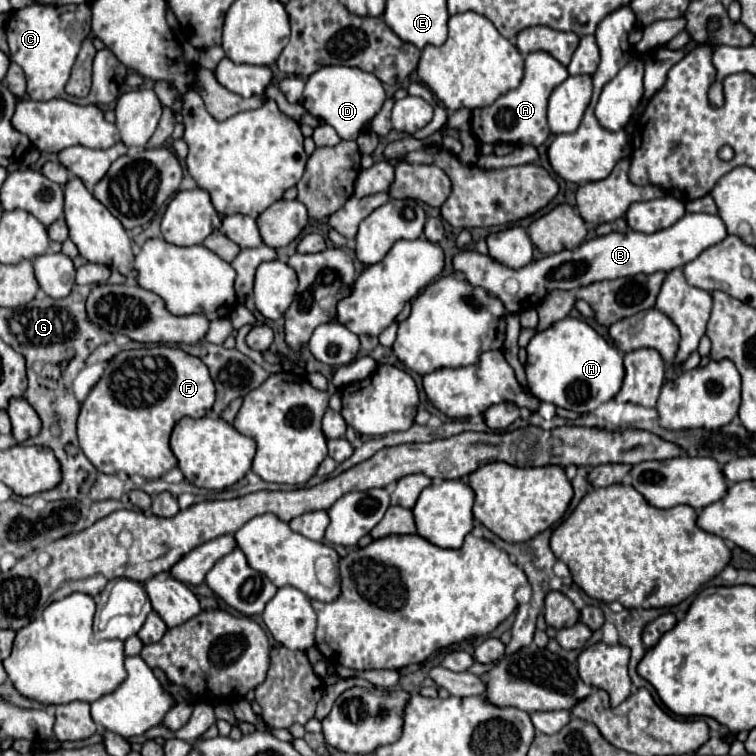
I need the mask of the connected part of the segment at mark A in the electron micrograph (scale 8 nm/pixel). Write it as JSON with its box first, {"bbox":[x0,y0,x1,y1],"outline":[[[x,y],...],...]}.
{"bbox":[472,52,568,146],"outline":[[[532,52],[526,56],[524,66],[524,78],[518,88],[502,94],[494,104],[488,108],[476,108],[472,110],[472,132],[480,142],[496,144],[496,142],[508,142],[508,144],[532,144],[540,146],[550,136],[550,128],[546,122],[546,102],[550,92],[562,84],[568,78],[568,70],[550,54],[546,52]]]}

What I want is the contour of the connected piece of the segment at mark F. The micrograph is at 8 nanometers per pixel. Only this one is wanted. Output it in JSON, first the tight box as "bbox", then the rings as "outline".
{"bbox":[78,346,214,480],"outline":[[[154,346],[154,348],[140,348],[140,350],[126,350],[126,352],[120,352],[114,356],[114,360],[110,360],[108,368],[104,370],[102,378],[98,380],[98,384],[90,390],[88,398],[82,402],[82,410],[80,410],[80,416],[78,416],[78,440],[80,440],[80,448],[82,452],[86,454],[86,458],[94,464],[94,468],[102,474],[118,474],[118,472],[126,472],[128,476],[142,476],[146,480],[156,480],[160,476],[164,476],[168,470],[176,468],[178,466],[178,460],[176,456],[172,454],[170,450],[170,432],[172,428],[176,426],[178,420],[182,420],[184,416],[190,416],[190,418],[202,418],[206,416],[210,410],[212,410],[212,404],[214,404],[214,382],[210,382],[210,374],[204,366],[204,362],[200,358],[194,358],[194,356],[188,356],[184,354],[180,348],[170,348],[170,346]]]}

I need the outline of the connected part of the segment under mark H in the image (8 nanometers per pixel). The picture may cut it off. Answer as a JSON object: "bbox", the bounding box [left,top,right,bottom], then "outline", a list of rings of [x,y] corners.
{"bbox":[526,316,626,414],"outline":[[[570,316],[544,332],[536,332],[526,350],[526,378],[530,394],[540,402],[550,402],[578,414],[590,414],[600,404],[612,400],[622,388],[622,380],[626,376],[622,354],[592,326]]]}

